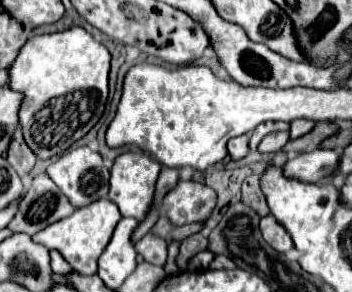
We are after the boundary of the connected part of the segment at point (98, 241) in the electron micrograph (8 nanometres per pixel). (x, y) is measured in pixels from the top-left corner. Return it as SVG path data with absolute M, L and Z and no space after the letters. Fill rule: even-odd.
M98 199L98 203L90 203L90 207L78 207L74 213L66 219L60 219L58 223L52 223L50 227L38 231L32 239L46 249L56 249L60 255L70 263L72 269L76 269L82 275L94 275L98 271L98 257L110 243L110 237L122 219L118 207L110 199Z

